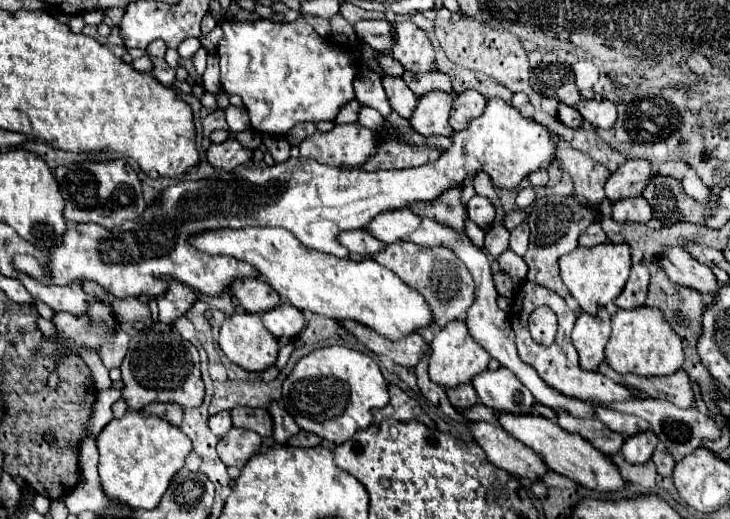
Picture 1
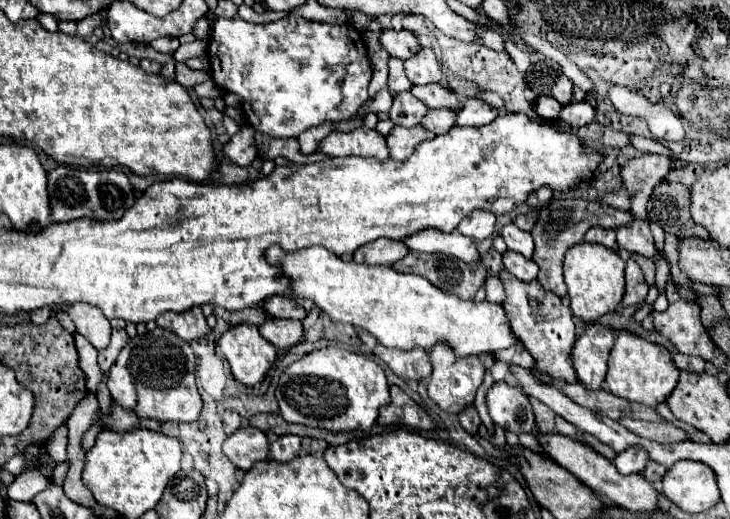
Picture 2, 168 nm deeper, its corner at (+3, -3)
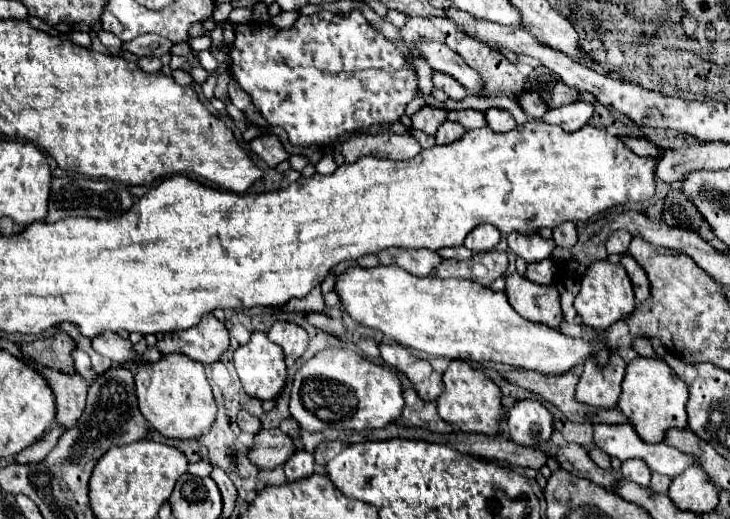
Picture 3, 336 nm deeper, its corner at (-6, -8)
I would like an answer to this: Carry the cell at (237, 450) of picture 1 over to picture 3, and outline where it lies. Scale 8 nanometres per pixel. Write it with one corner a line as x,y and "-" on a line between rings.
279,428
277,430
261,430
255,436
255,446
249,450
249,460
257,464
261,470
277,468
287,462
289,456
295,454
295,444
293,440
283,434

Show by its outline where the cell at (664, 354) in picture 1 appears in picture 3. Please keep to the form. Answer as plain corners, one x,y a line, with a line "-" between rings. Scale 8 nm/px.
637,356
627,364
627,374
623,380
623,392
619,398
619,408
639,434
643,442
659,444
665,440
669,428
685,430
687,426
687,384
677,378
677,374
661,358
641,358

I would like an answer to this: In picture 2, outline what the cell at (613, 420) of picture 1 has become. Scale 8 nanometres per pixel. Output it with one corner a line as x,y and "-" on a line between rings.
620,419
618,421
622,427
626,427
628,431
646,437
650,441
658,441
662,445
670,445
670,443
680,443
686,441
688,435
674,425
656,425
656,423
644,423
644,421
634,421
634,419

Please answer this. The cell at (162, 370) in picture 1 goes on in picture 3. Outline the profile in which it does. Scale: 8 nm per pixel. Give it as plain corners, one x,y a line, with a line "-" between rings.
163,356
159,362
135,364
135,388
145,420
165,438
189,440
207,434
215,420
215,400
203,364
187,356

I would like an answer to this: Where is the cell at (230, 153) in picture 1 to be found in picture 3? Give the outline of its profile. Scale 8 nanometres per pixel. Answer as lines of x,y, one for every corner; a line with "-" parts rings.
265,134
265,136
259,136
259,138
251,140
251,142
249,142
249,148
251,148
259,158
263,158
269,166
273,166
273,168
275,168
277,164
281,164
283,160
289,158
289,152
283,148
281,140
279,140
277,136
273,136
273,134

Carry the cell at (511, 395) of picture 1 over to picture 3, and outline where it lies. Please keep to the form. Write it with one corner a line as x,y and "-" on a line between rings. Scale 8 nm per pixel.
519,400
507,414
509,436
515,444
537,446
551,440
553,416
539,400

